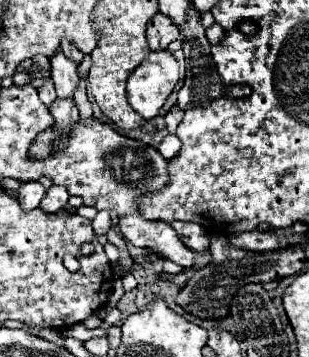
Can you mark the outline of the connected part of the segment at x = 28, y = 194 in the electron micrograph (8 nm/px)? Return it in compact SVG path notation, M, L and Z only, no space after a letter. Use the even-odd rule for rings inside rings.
M25 182L21 184L19 192L17 192L17 200L23 208L23 212L31 212L35 208L39 208L39 202L45 196L45 188L39 182Z

